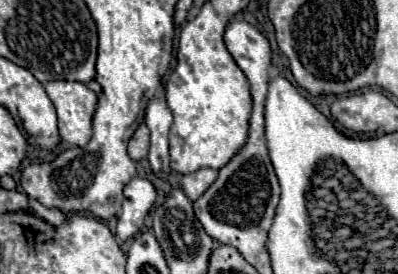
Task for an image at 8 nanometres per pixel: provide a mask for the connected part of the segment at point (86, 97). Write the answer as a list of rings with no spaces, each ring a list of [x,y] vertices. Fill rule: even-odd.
[[[51,81],[45,85],[49,99],[57,109],[61,139],[85,147],[91,139],[91,121],[97,107],[97,95],[85,83]]]

